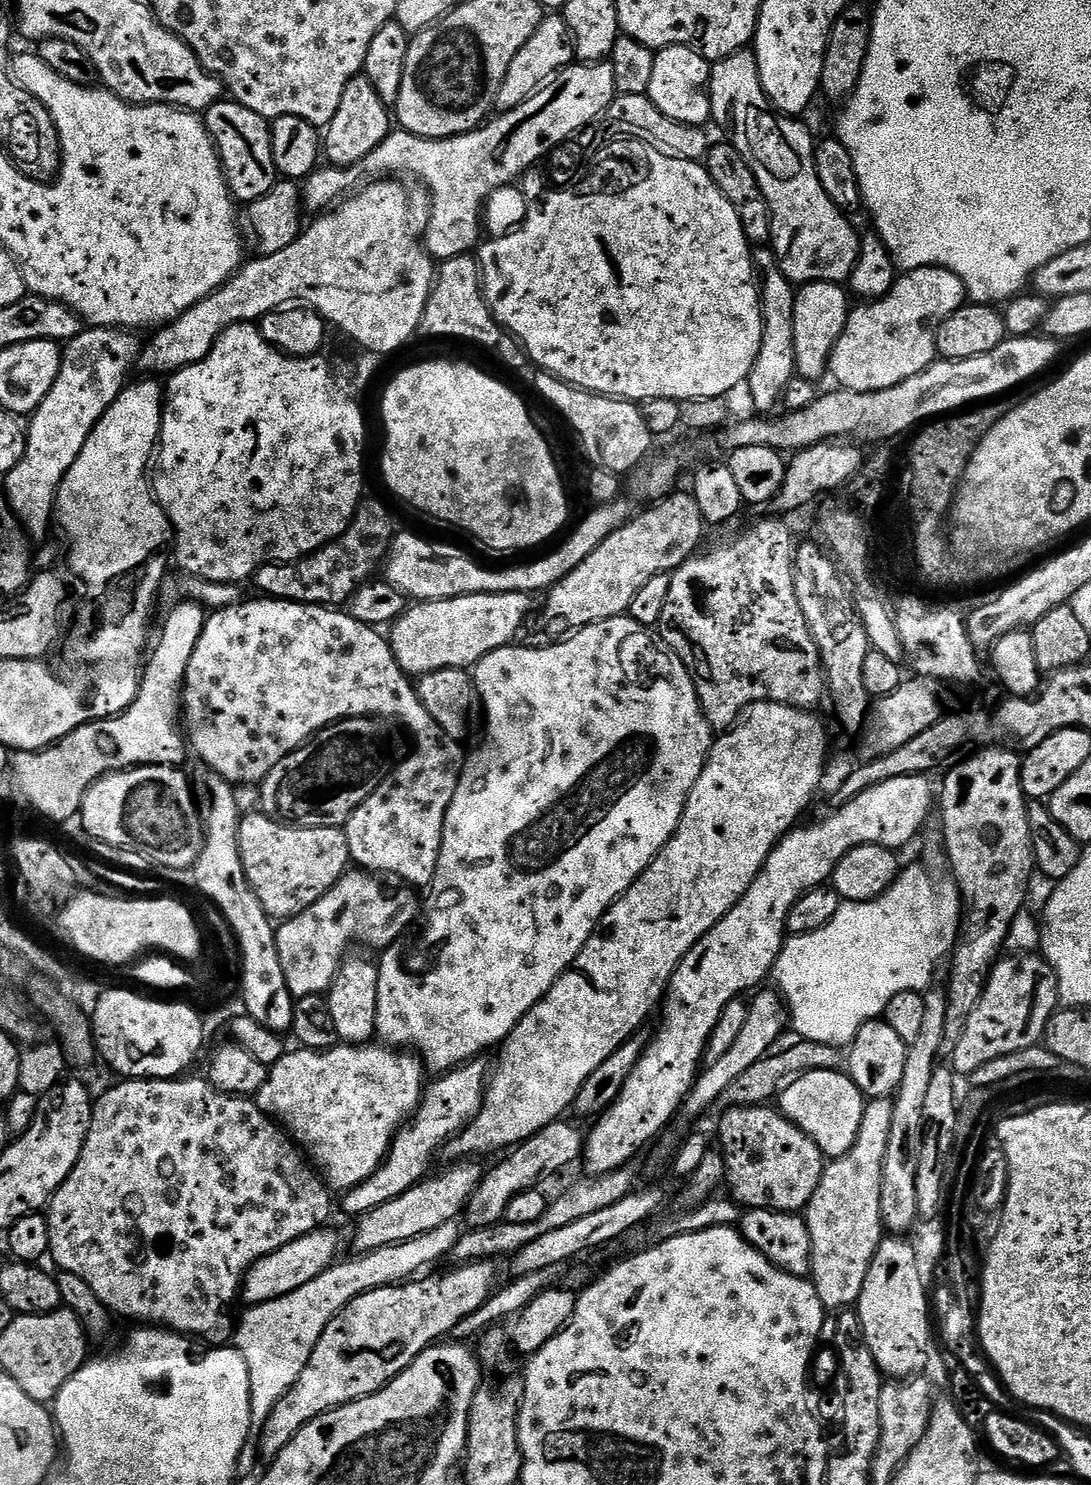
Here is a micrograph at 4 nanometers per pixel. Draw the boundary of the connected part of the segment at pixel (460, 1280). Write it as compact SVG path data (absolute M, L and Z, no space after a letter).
M492 1262L456 1266L451 1269L453 1272L444 1272L441 1276L425 1275L411 1282L389 1284L386 1288L375 1288L369 1292L363 1292L361 1296L351 1300L328 1323L322 1338L318 1338L318 1346L314 1346L306 1362L306 1370L302 1370L298 1382L290 1386L290 1390L280 1399L278 1406L274 1406L270 1418L262 1422L261 1428L264 1429L260 1432L259 1455L263 1459L265 1456L265 1461L268 1462L275 1460L276 1455L298 1434L298 1430L302 1430L302 1426L306 1426L323 1412L372 1396L385 1388L399 1372L406 1371L426 1349L443 1341L458 1322L462 1322L467 1315L474 1314L487 1302L494 1291L492 1283L496 1280L496 1266Z

